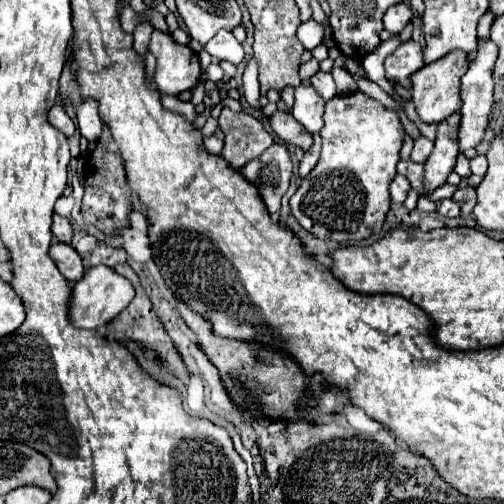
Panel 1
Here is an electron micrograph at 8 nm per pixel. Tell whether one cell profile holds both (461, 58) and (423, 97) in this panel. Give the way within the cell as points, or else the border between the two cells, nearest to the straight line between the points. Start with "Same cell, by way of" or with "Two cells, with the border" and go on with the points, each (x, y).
Same cell, by way of (452, 58), (432, 92)

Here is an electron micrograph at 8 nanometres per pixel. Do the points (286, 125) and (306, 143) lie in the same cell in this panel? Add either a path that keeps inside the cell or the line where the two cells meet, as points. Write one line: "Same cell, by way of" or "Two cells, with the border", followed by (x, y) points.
Same cell, by way of (294, 138)

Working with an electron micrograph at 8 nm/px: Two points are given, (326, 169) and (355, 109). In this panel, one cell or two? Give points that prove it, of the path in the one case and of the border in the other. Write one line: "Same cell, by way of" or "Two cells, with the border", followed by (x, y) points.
Same cell, by way of (354, 141)

